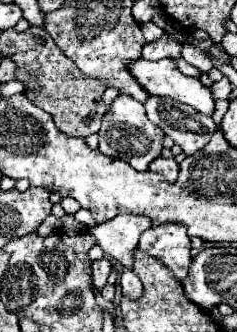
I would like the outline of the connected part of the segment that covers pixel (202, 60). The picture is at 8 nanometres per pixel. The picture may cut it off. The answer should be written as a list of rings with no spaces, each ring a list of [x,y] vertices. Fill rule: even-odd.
[[[185,42],[185,44],[183,44],[181,58],[183,58],[183,60],[187,60],[189,64],[193,64],[197,70],[201,70],[201,72],[205,72],[205,74],[213,68],[213,62],[209,60],[209,56],[207,56],[203,50],[199,50],[197,46],[189,44],[189,42]]]

